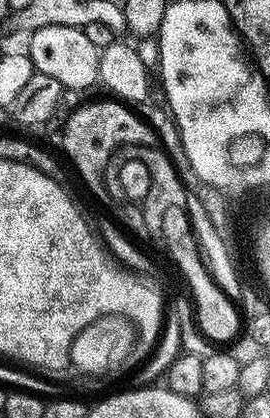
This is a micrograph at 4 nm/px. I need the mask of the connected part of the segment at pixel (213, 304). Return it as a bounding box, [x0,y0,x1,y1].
[162,205,241,344]

